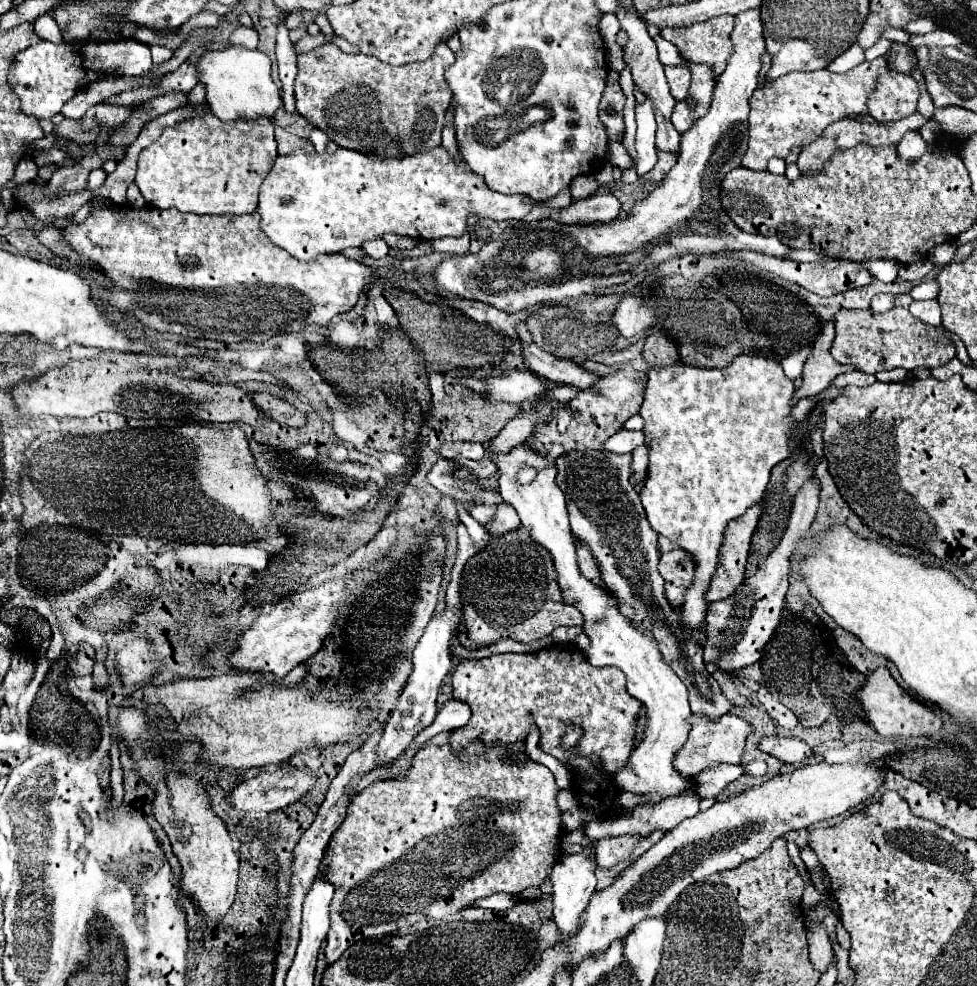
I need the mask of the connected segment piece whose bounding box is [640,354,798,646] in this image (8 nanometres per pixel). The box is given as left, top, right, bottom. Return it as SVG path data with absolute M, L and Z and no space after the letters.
M740 354L724 368L674 364L668 368L650 370L644 402L640 408L640 416L644 420L644 446L648 448L650 462L640 498L652 530L666 536L678 548L686 550L694 560L694 580L684 592L682 626L686 634L700 632L700 646L706 642L706 592L718 566L724 530L730 520L740 518L750 506L762 500L770 480L770 470L792 454L790 442L798 424L792 416L794 392L794 380L786 378L780 362L762 354Z

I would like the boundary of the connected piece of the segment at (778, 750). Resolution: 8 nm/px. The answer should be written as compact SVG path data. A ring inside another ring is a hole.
M796 736L762 738L760 740L760 750L778 758L784 764L800 764L800 762L806 762L814 754L812 748Z

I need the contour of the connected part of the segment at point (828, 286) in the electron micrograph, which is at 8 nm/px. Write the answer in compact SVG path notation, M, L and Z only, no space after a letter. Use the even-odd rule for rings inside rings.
M748 250L730 252L730 258L732 260L744 260L746 264L750 264L750 266L762 270L762 272L772 272L772 274L780 276L782 280L794 282L794 284L798 284L798 286L802 286L802 288L806 288L806 290L810 290L810 292L814 292L818 296L832 296L832 294L838 294L838 292L854 290L854 288L866 286L868 282L876 280L862 264L838 258L830 258L822 260L822 262L810 262L810 264L800 264L800 262L782 260L782 258L770 258L770 256L748 252Z

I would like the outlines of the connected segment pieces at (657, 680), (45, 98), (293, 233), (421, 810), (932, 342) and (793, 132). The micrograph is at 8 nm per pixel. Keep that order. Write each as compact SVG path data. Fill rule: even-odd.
M526 444L512 448L508 454L490 454L490 458L498 464L500 476L500 496L504 502L516 508L522 526L530 530L530 538L552 554L554 568L558 572L558 584L562 590L562 602L576 606L584 618L584 634L590 638L590 646L584 650L588 662L592 666L616 666L626 674L628 692L640 700L646 708L646 726L640 744L628 758L628 766L624 766L614 776L614 786L618 790L626 790L638 796L644 796L644 804L658 804L670 796L690 796L694 794L694 784L690 784L676 768L672 766L676 752L684 746L688 738L688 718L692 716L688 690L684 682L676 676L674 670L664 662L656 640L652 634L644 634L644 630L636 630L624 614L620 614L620 600L606 588L596 586L578 568L578 552L576 552L576 536L570 528L566 498L556 486L556 466L548 466L540 454L528 450ZM522 464L532 464L538 468L538 476L534 482L520 486L516 482L516 472Z
M136 40L120 42L84 42L72 46L56 46L52 42L40 42L22 50L16 56L16 64L8 76L16 94L22 100L22 110L36 118L52 118L62 106L86 84L104 76L146 76L152 70L150 48Z
M440 144L432 150L424 150L420 154L414 154L414 156L396 156L396 158L380 158L380 156L372 156L372 154L364 154L364 152L358 152L358 150L348 150L348 148L338 148L334 154L318 154L318 152L304 152L304 150L296 150L294 154L280 154L272 166L272 170L268 172L266 180L262 182L260 186L260 204L258 204L258 212L262 216L260 220L260 228L264 230L264 234L280 248L288 250L294 258L298 258L300 262L312 262L316 260L320 254L340 254L342 250L346 248L360 248L364 242L368 240L376 240L376 238L382 238L384 234L398 234L398 236L410 236L410 238L416 238L416 240L436 240L436 238L444 238L444 236L462 236L468 228L468 216L470 214L476 214L480 218L492 218L492 220L522 220L528 212L535 206L534 200L524 194L518 194L518 196L504 196L500 192L494 192L486 186L486 182L478 176L478 174L472 174L472 170L468 170L468 164L464 162L462 154L460 154L460 148L458 148L458 156L460 160L454 160L448 150Z
M470 742L462 750L452 750L450 744L428 744L422 746L416 756L412 758L412 768L404 778L392 778L392 780L380 780L374 782L372 786L364 788L362 792L352 796L352 802L346 812L346 820L342 826L332 834L332 840L328 844L326 856L322 864L326 866L326 878L334 884L336 892L330 902L330 930L326 936L326 960L328 964L336 962L340 954L354 942L360 942L360 938L382 938L398 928L408 928L416 924L422 916L430 916L436 920L442 920L448 914L458 914L460 910L472 906L476 900L492 896L496 892L508 892L508 894L520 894L524 888L530 886L540 886L552 866L560 858L560 836L562 836L562 818L560 818L560 808L556 802L556 796L560 792L554 774L544 766L534 760L526 762L516 762L518 754L526 754L526 742L516 742L514 746L500 746L500 744L482 744L482 742Z
M892 308L890 312L876 314L868 310L840 310L836 314L836 338L832 356L840 364L852 364L860 372L878 374L880 370L918 366L938 368L956 358L956 344L942 326L930 326L914 318L906 308Z
M876 58L872 62L862 62L846 74L834 74L824 68L816 72L790 72L774 82L764 82L764 86L756 88L749 100L749 140L742 166L750 170L766 170L766 162L772 156L786 158L792 146L804 148L816 140L828 124L850 114L868 114L866 100L876 86L876 78L884 70L886 60Z

